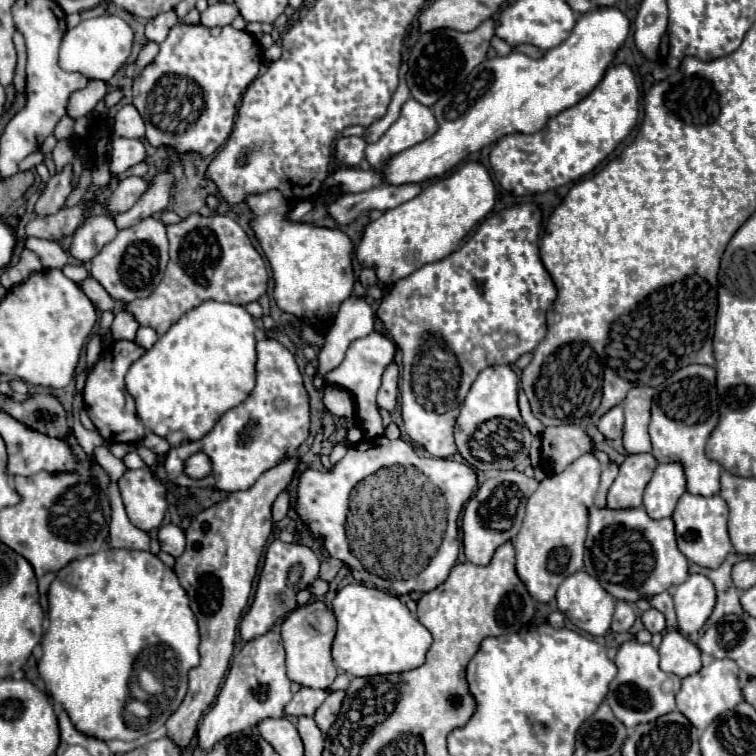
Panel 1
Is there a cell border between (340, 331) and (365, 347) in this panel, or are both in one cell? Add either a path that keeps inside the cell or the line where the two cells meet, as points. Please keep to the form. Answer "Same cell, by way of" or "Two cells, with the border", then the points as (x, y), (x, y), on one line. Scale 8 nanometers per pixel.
Two cells, with the border (326, 384), (326, 380), (324, 380), (326, 372), (332, 371), (341, 364), (349, 345), (355, 339), (366, 337), (374, 331)

